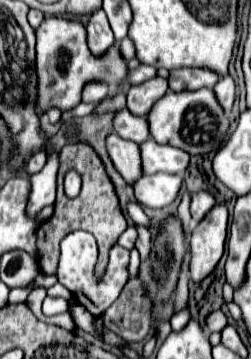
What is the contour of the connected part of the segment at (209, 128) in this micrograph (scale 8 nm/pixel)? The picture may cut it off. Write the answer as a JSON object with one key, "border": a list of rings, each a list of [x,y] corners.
{"border":[[[201,88],[195,92],[167,92],[149,112],[147,116],[151,136],[159,144],[169,144],[181,148],[189,154],[209,154],[225,144],[231,120],[227,118],[221,104],[217,104],[217,96],[209,88]]]}

